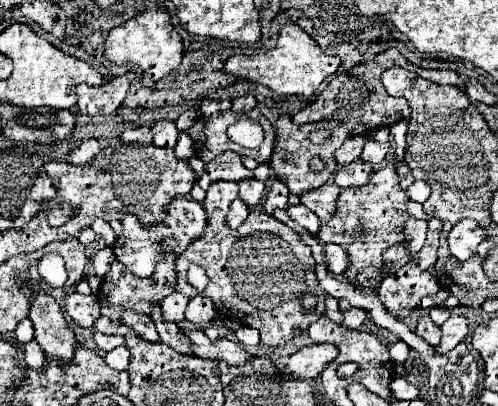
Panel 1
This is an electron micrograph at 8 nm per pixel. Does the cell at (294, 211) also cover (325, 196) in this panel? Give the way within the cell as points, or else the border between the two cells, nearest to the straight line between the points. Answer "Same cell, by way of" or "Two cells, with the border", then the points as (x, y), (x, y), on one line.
Two cells, with the border (301, 203), (303, 203), (307, 208), (309, 208), (309, 210), (312, 210), (319, 217), (319, 220), (322, 223)

